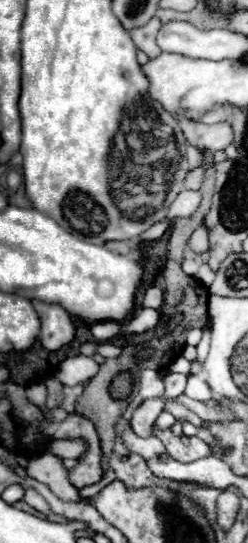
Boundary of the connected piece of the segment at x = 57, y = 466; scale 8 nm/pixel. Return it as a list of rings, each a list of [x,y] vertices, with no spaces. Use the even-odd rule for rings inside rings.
[[[40,453],[30,459],[26,471],[28,471],[28,477],[46,483],[52,489],[52,493],[56,497],[60,497],[62,501],[84,501],[80,497],[78,489],[68,481],[66,469],[58,457],[48,455],[48,453]]]

